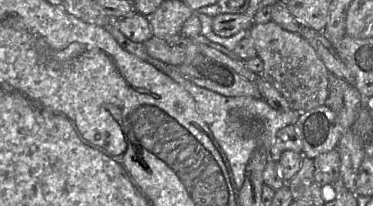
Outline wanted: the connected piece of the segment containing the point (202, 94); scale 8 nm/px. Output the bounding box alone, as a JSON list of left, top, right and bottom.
[103,21,306,190]

